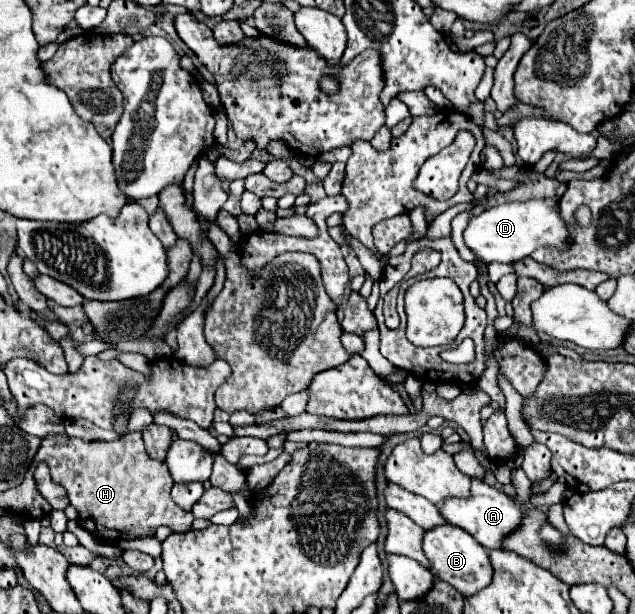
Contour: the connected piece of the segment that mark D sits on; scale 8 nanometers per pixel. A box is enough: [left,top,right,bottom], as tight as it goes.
[465,200,573,262]

